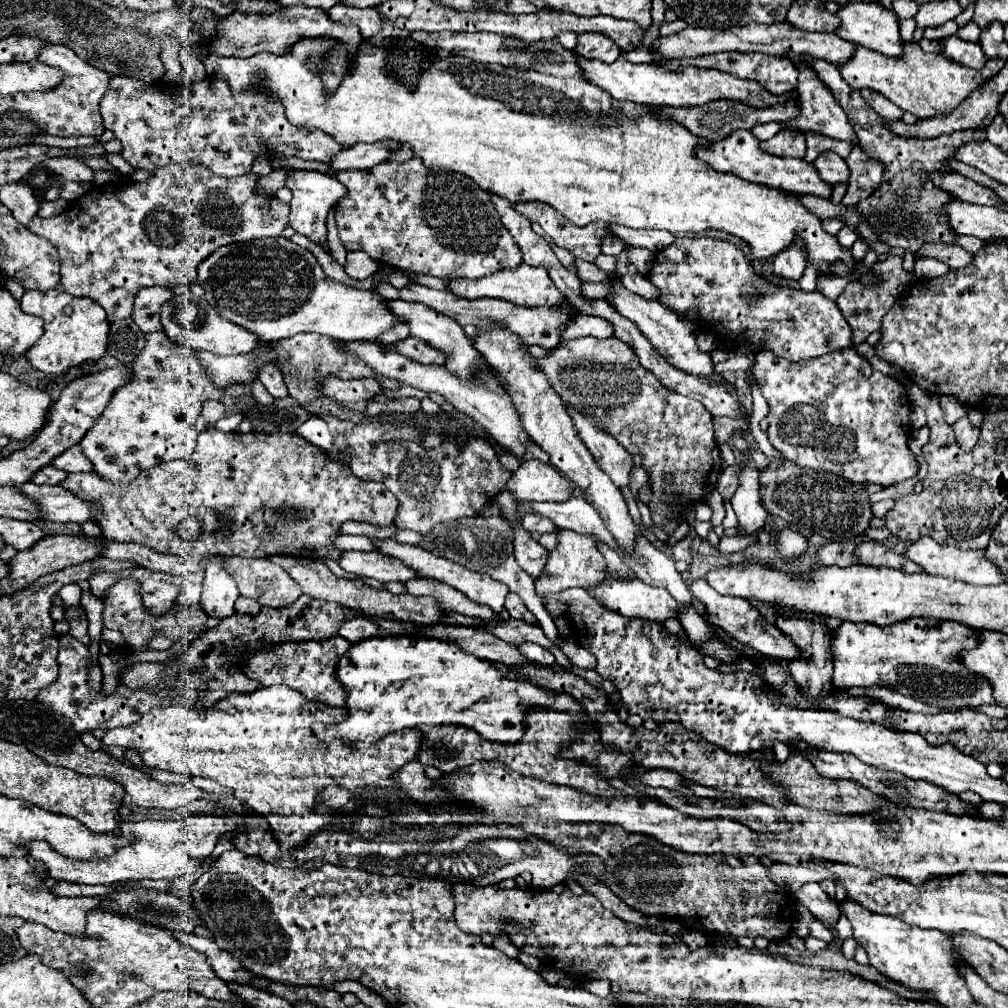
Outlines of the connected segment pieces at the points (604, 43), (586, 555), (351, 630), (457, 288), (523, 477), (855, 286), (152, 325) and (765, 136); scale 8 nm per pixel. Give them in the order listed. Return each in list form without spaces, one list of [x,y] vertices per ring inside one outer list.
[[[596,32],[578,34],[578,44],[574,52],[580,52],[580,56],[588,60],[602,60],[606,64],[614,62],[622,54],[622,50],[612,40],[608,40],[608,36],[600,36]]]
[[[558,528],[558,544],[556,544],[556,550],[548,558],[544,576],[540,576],[540,580],[536,580],[536,594],[544,598],[546,608],[548,608],[548,612],[552,616],[564,614],[566,612],[566,606],[560,604],[560,602],[554,602],[552,604],[552,600],[548,600],[546,594],[560,592],[560,590],[572,588],[572,586],[592,588],[592,586],[600,584],[600,580],[606,578],[606,562],[604,562],[604,556],[598,552],[596,542],[598,540],[594,536],[578,534],[578,532],[572,532],[572,530],[566,530],[566,528],[562,528],[562,530]]]
[[[354,618],[354,620],[344,622],[344,626],[340,628],[340,636],[350,640],[352,644],[356,644],[356,642],[366,640],[366,638],[382,636],[382,632],[372,620],[368,620],[368,618]]]
[[[520,264],[514,270],[502,270],[492,276],[484,276],[480,280],[446,280],[450,290],[456,296],[464,298],[500,298],[518,306],[558,306],[566,302],[566,296],[552,284],[548,272],[544,268],[534,268],[528,264]]]
[[[526,460],[512,472],[506,490],[510,490],[516,500],[534,502],[560,502],[570,498],[570,482],[550,464],[540,460]]]
[[[890,256],[886,262],[876,262],[876,264],[872,266],[872,270],[874,270],[876,276],[882,278],[882,284],[880,284],[880,286],[866,288],[866,286],[862,286],[860,282],[850,282],[848,288],[844,290],[844,294],[836,300],[840,312],[844,314],[846,322],[848,322],[850,328],[852,328],[852,346],[866,342],[868,334],[880,330],[882,318],[886,316],[888,308],[892,308],[892,304],[894,304],[894,302],[898,300],[898,296],[900,296],[900,284],[906,286],[906,284],[910,284],[910,282],[914,280],[912,274],[904,274],[904,270],[902,270],[902,258],[898,258],[898,256]]]
[[[152,286],[152,288],[142,288],[134,300],[134,312],[132,320],[140,326],[144,334],[148,332],[164,332],[160,324],[160,308],[162,304],[172,298],[174,292],[164,286]]]
[[[766,122],[766,124],[756,124],[750,132],[758,138],[758,140],[770,140],[774,134],[778,134],[780,130],[784,130],[784,122]]]

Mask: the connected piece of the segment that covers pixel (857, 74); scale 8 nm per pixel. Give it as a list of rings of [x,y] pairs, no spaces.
[[[906,44],[902,58],[888,58],[878,52],[868,52],[868,48],[856,48],[852,60],[840,66],[840,74],[852,88],[870,88],[880,92],[898,108],[920,120],[952,112],[956,104],[966,100],[970,92],[986,82],[978,70],[956,64],[942,54],[928,54],[918,44]]]

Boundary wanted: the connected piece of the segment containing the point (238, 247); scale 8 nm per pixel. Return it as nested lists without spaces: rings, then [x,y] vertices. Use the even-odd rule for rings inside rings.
[[[282,236],[258,238],[252,242],[228,244],[218,248],[198,266],[198,284],[206,290],[204,298],[222,318],[258,334],[260,340],[264,340],[266,344],[290,338],[298,332],[318,332],[342,342],[378,340],[388,328],[394,328],[396,324],[404,322],[388,308],[380,294],[356,290],[328,278],[312,252],[296,246],[292,240],[286,240]]]

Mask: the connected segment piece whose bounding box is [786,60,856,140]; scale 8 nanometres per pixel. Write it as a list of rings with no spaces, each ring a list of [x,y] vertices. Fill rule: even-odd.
[[[802,60],[798,64],[798,70],[800,70],[800,76],[798,76],[798,88],[796,90],[800,92],[800,114],[792,120],[786,120],[788,128],[798,130],[798,126],[802,126],[800,132],[802,130],[804,132],[820,132],[824,136],[838,138],[838,140],[856,140],[854,128],[850,126],[846,112],[840,108],[840,104],[836,104],[830,88],[818,80],[818,76],[812,72],[812,68],[808,68],[808,60]]]

